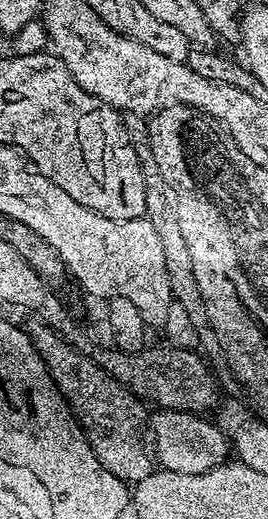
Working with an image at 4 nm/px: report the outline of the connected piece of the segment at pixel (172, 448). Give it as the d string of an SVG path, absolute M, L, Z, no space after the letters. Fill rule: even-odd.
M157 410L154 413L148 421L147 428L150 433L153 431L154 449L152 448L152 451L155 453L156 463L164 471L179 474L203 474L207 470L218 468L230 459L229 440L212 419L196 412Z

